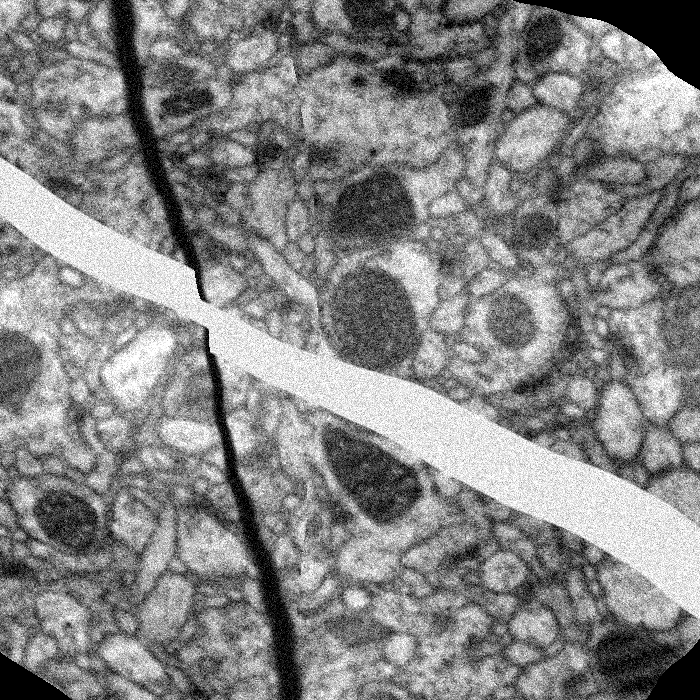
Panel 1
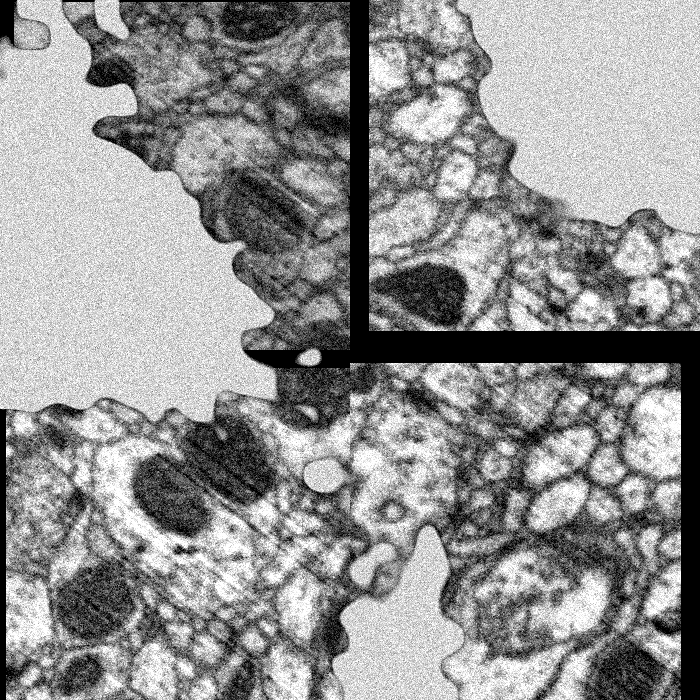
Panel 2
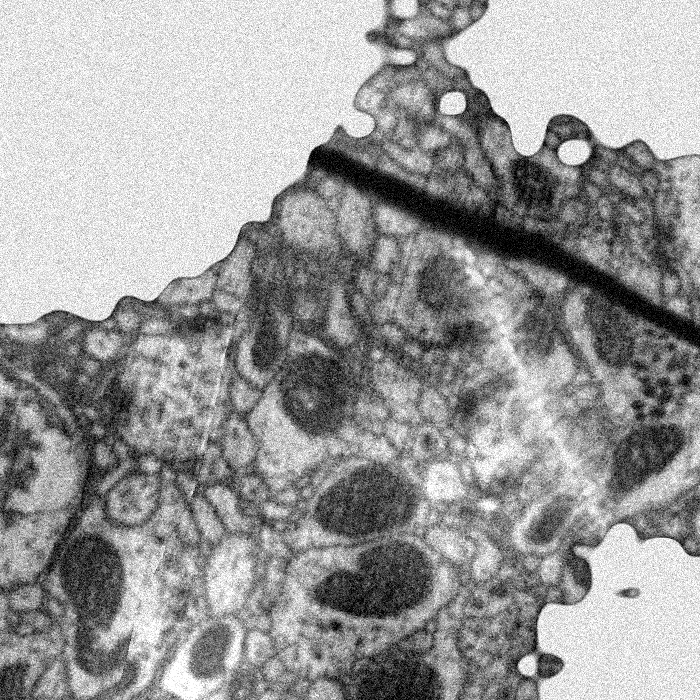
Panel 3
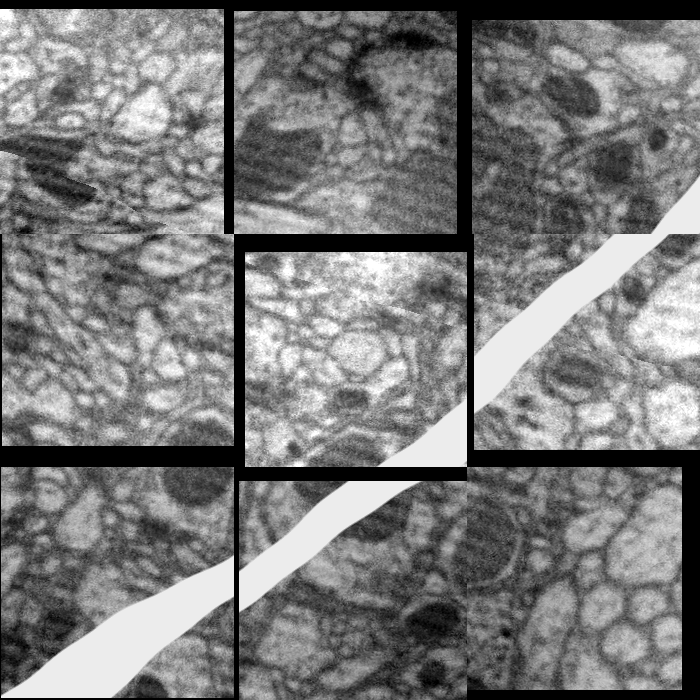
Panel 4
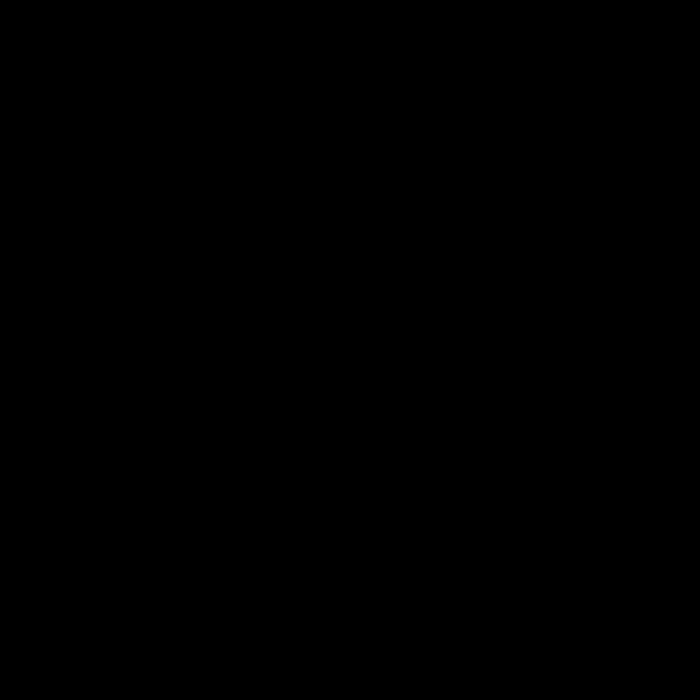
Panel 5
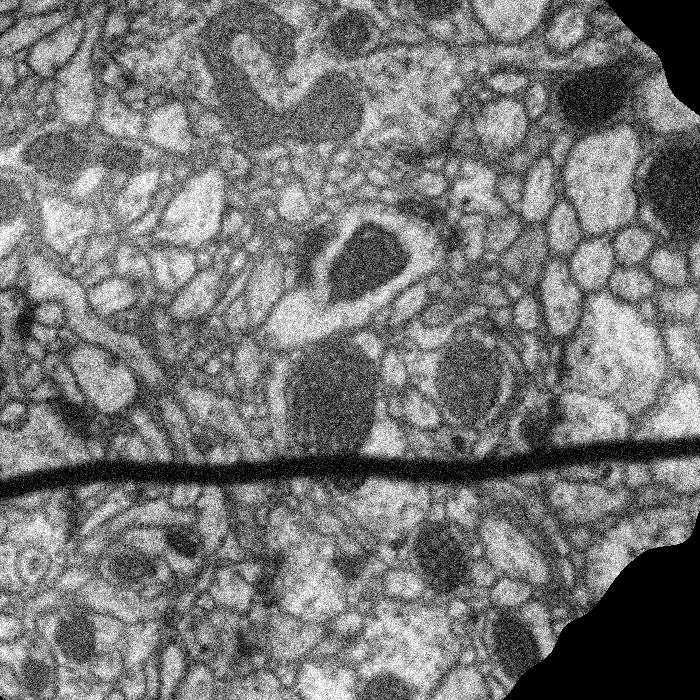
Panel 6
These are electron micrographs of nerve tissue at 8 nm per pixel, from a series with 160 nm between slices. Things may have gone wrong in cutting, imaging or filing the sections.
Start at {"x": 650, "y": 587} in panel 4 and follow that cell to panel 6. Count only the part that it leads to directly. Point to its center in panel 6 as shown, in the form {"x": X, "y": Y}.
{"x": 634, "y": 244}

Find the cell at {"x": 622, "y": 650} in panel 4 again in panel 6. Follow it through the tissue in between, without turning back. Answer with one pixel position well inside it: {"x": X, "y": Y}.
{"x": 634, "y": 284}

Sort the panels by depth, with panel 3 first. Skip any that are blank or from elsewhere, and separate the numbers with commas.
3, 2, 1, 6, 4

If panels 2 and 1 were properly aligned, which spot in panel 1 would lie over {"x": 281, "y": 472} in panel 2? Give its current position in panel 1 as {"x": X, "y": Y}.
{"x": 400, "y": 247}

